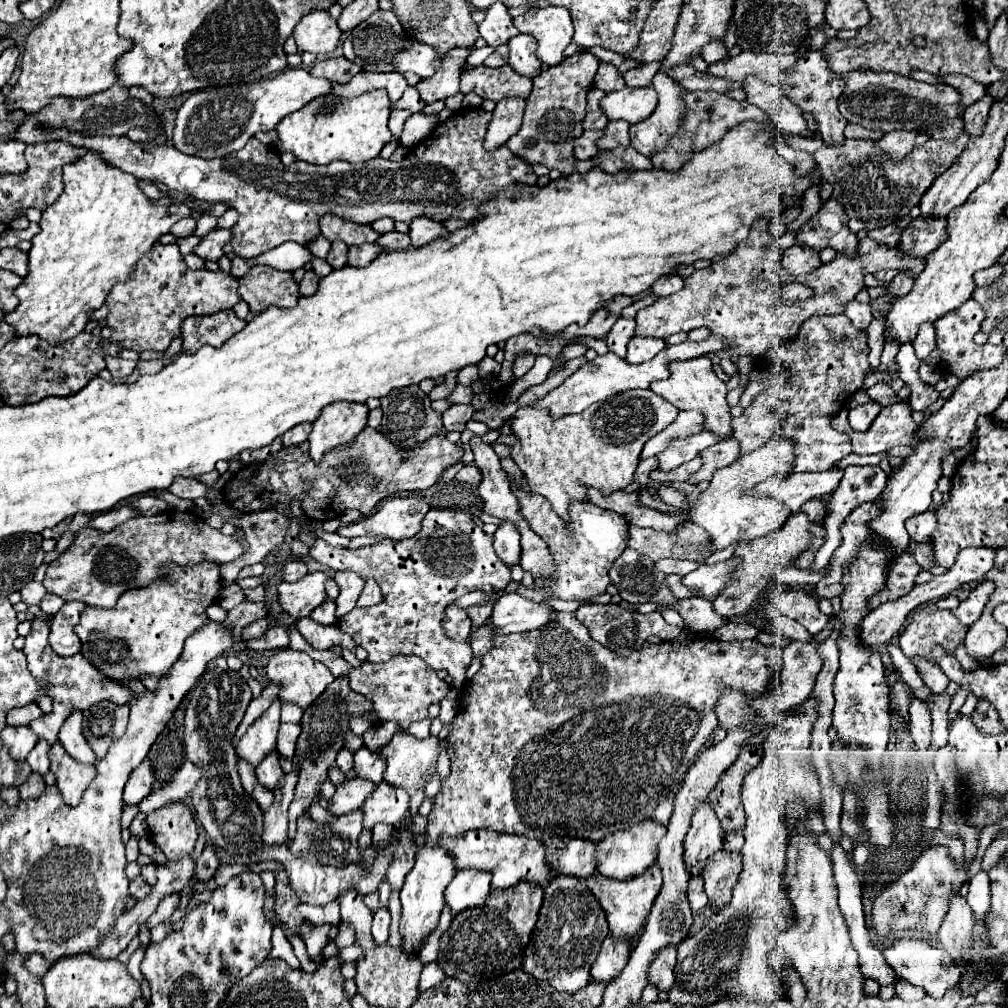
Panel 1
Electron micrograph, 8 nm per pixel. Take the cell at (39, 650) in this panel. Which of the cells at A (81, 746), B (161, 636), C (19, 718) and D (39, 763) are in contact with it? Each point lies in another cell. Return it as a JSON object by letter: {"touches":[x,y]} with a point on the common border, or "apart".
{"A":{"touches":[65,719]},"B":{"touches":[100,672]},"C":{"touches":[35,719]},"D":{"touches":[45,740]}}

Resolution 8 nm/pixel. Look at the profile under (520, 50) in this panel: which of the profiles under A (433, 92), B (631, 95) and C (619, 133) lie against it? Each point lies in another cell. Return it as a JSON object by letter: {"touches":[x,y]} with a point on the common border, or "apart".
{"A":"apart","B":"apart","C":"apart"}

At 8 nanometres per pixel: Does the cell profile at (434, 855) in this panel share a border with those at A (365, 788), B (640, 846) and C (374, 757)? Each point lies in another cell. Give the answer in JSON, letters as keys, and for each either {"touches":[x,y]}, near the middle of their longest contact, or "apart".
{"A":"apart","B":{"touches":[623,829]},"C":"apart"}

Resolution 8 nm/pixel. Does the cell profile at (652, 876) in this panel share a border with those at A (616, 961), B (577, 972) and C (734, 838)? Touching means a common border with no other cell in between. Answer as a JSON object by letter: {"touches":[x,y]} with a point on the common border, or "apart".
{"A":{"touches":[619,941]},"B":{"touches":[599,904]},"C":"apart"}

